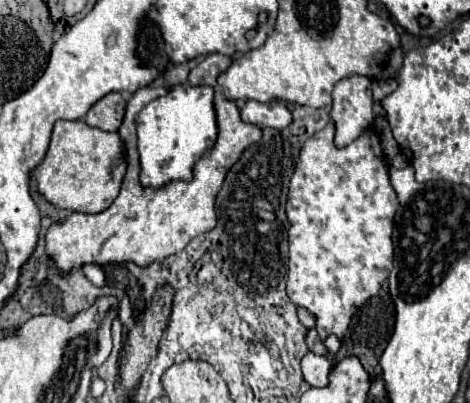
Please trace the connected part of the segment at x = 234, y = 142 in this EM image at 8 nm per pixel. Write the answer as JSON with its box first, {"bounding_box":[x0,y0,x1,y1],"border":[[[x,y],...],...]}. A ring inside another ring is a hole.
{"bounding_box":[47,54,261,272],"border":[[[209,54],[203,62],[199,62],[191,70],[191,74],[185,82],[189,86],[211,86],[215,90],[213,104],[215,104],[217,128],[219,128],[213,148],[209,148],[195,162],[193,178],[189,182],[173,180],[161,188],[143,186],[139,182],[141,164],[139,164],[139,152],[137,152],[135,118],[151,100],[167,94],[169,88],[139,88],[131,96],[131,100],[127,102],[125,120],[123,120],[121,128],[117,130],[119,136],[123,138],[125,150],[127,150],[127,174],[123,178],[121,192],[107,210],[103,210],[99,214],[75,212],[63,224],[53,224],[49,228],[47,254],[53,256],[59,270],[67,272],[73,266],[81,266],[87,262],[95,262],[99,266],[103,266],[107,262],[135,262],[139,266],[147,266],[151,262],[177,254],[181,248],[187,246],[189,240],[215,228],[215,224],[217,224],[215,198],[217,198],[217,192],[221,190],[225,174],[239,160],[239,156],[245,152],[245,148],[249,148],[253,142],[257,142],[261,138],[261,128],[255,124],[243,122],[237,104],[225,100],[221,94],[217,76],[219,76],[219,72],[227,70],[229,66],[231,66],[229,56]]]}

